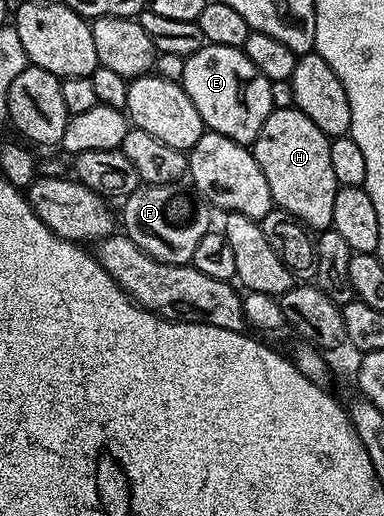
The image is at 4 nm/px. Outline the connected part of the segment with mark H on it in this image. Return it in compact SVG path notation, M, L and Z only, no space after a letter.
M274 108L269 113L267 122L263 122L263 130L253 140L251 151L255 162L259 162L259 170L263 170L263 178L267 178L267 186L271 186L271 198L276 207L289 212L310 230L329 230L333 226L335 214L335 194L338 190L335 169L331 166L330 137L325 135L307 114L292 108Z

